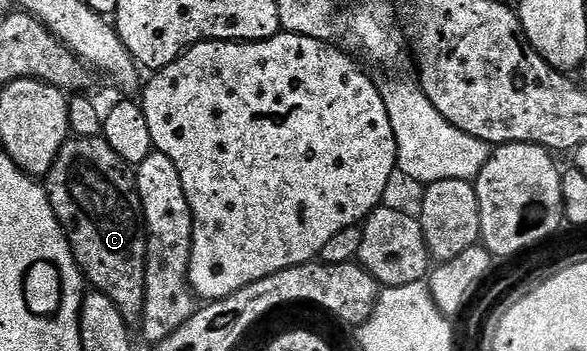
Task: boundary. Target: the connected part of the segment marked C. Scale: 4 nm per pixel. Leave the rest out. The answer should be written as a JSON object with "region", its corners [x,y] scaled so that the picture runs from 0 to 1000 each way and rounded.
{"region":[[[169,387],[164,393],[135,393],[121,390],[106,419],[95,444],[95,456],[89,467],[83,496],[77,499],[75,527],[78,556],[85,561],[85,578],[92,595],[92,613],[99,618],[99,632],[112,661],[112,678],[119,689],[119,721],[133,746],[133,766],[155,803],[158,823],[169,838],[184,843],[184,855],[191,855],[191,866],[198,866],[198,877],[204,889],[204,900],[218,923],[240,920],[242,892],[245,889],[245,855],[249,852],[249,647],[242,627],[242,573],[235,556],[235,521],[230,499],[225,493],[223,476],[216,473],[215,459],[204,444],[198,444],[198,433],[191,433],[191,422],[182,410],[179,393]]]}

